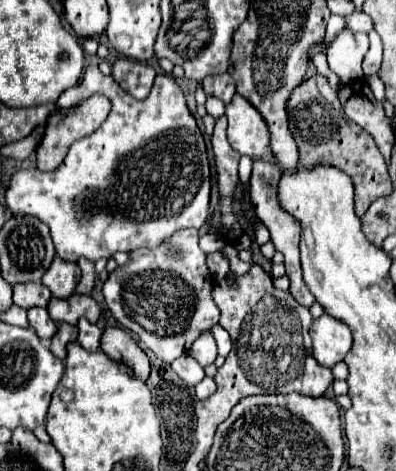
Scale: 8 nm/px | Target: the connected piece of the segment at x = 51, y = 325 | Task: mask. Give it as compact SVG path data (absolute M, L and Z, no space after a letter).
M30 308L30 310L28 310L28 322L30 322L30 326L36 330L36 334L40 336L40 340L42 340L44 344L48 344L48 340L50 340L50 338L54 336L54 332L58 330L58 328L56 328L56 322L50 320L46 308Z

